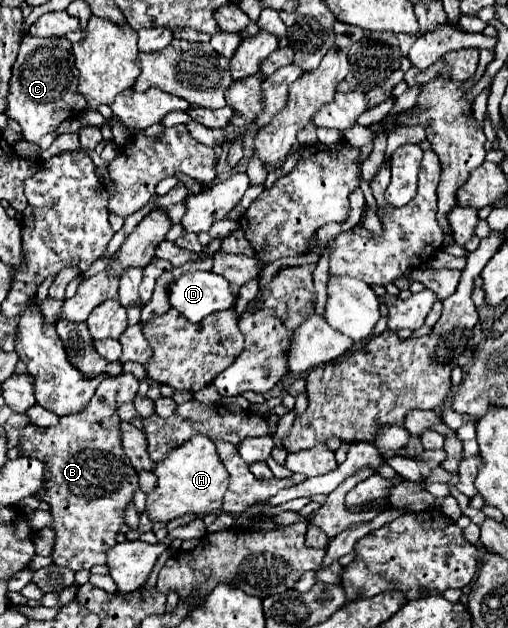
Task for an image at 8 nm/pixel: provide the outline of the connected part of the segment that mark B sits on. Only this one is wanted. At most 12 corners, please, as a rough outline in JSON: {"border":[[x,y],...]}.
{"border":[[129,373],[103,379],[57,427],[27,425],[19,455],[37,491],[51,559],[105,565],[139,489],[119,439]]}

